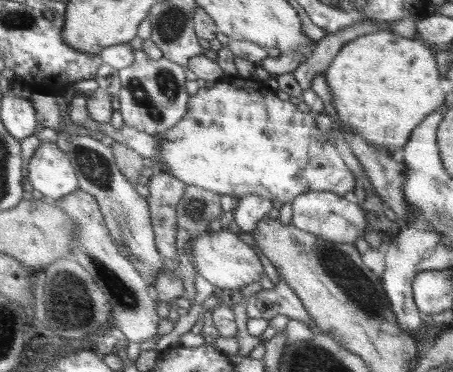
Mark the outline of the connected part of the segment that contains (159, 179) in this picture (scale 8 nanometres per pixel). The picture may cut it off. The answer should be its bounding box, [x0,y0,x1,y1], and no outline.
[147,171,187,265]

